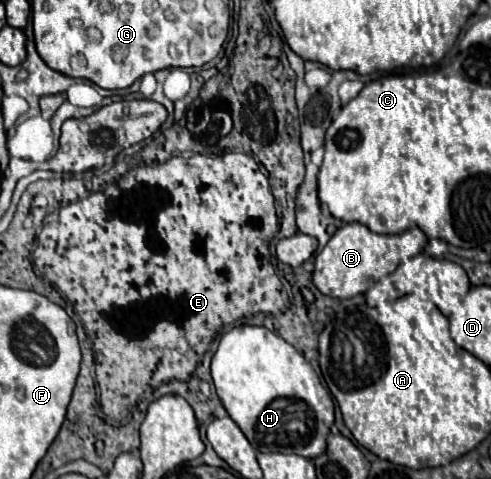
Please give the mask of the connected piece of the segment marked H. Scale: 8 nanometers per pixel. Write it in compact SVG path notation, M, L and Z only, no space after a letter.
M236 326L226 332L212 358L212 380L230 418L258 452L284 452L316 458L326 448L326 436L334 422L334 402L308 360L284 338L260 326Z

